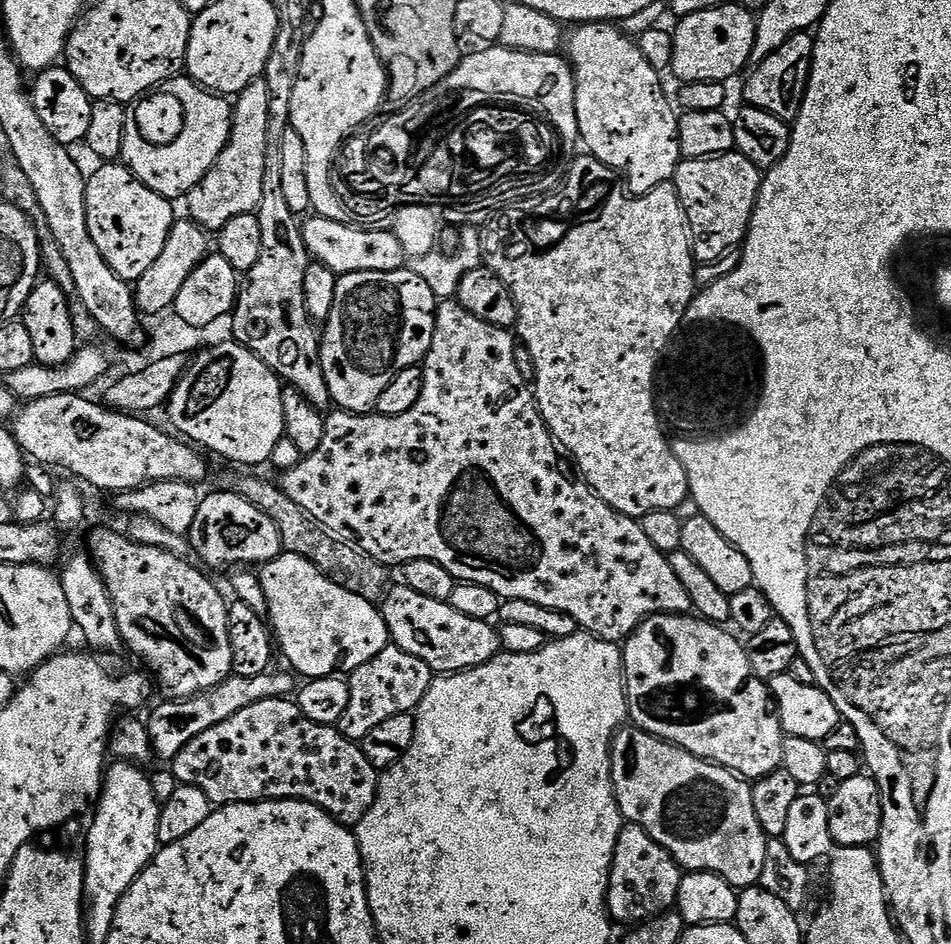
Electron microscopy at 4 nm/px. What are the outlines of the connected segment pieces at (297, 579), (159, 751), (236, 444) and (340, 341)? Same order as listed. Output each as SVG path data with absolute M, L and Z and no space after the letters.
M284 552L263 565L258 575L266 602L269 604L267 619L274 633L275 643L279 651L280 648L284 651L289 664L287 667L293 673L301 677L304 675L304 678L350 674L358 666L370 662L370 658L374 658L381 650L389 647L390 637L383 611L373 601L358 598L358 594L350 594L350 590L338 586L338 582L334 582L306 558L295 556L293 552Z
M269 670L262 674L254 674L254 678L242 678L235 674L227 676L218 686L214 686L205 692L199 692L197 696L188 696L185 700L175 698L165 699L165 704L160 704L146 719L146 727L148 737L152 743L152 750L157 761L171 762L175 756L182 754L182 750L186 750L186 746L194 738L198 738L198 734L203 734L205 730L210 730L210 726L218 726L218 722L226 722L226 718L234 718L234 714L238 714L238 710L246 710L246 706L254 706L254 702L262 702L263 700L282 700L291 697L297 691L298 680L291 671L276 672L277 670Z
M229 342L216 344L209 352L198 353L196 361L193 364L191 361L185 367L184 375L180 377L176 389L168 399L166 413L172 419L171 427L185 441L201 449L209 448L222 459L233 460L236 464L267 465L274 454L274 446L278 446L278 442L285 439L283 397L284 388L280 377L271 368L267 368L250 349Z
M411 267L393 272L345 272L337 279L334 310L322 324L320 365L330 386L332 404L341 412L368 414L375 409L378 398L402 370L417 367L432 349L438 301L434 290L418 278Z

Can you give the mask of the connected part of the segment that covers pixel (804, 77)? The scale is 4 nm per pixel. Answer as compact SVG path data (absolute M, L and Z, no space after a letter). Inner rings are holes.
M799 32L782 42L782 46L778 46L778 50L770 54L770 58L751 69L752 77L744 88L744 96L748 99L745 101L753 108L761 108L774 114L779 120L795 121L808 89L808 75L812 69L815 45L815 39L808 32Z

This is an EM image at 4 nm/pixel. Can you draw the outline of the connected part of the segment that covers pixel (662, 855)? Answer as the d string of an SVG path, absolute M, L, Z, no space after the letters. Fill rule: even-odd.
M625 823L618 834L608 879L608 914L617 925L639 926L673 911L682 869L642 826Z

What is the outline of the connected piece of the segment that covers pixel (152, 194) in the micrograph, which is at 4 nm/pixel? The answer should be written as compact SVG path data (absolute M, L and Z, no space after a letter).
M108 162L87 177L84 185L86 222L94 246L106 258L108 265L129 282L135 282L158 262L158 254L166 246L166 238L177 213L172 213L173 201L167 196L147 188L123 163Z

